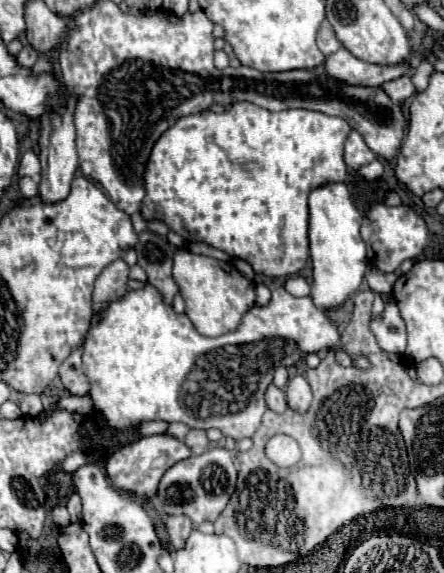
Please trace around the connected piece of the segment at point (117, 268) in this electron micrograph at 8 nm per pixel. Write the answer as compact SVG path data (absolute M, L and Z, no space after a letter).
M123 259L109 263L101 271L101 275L95 281L95 291L93 291L93 309L95 311L99 311L109 301L123 297L129 291L127 271L129 271L129 265Z

